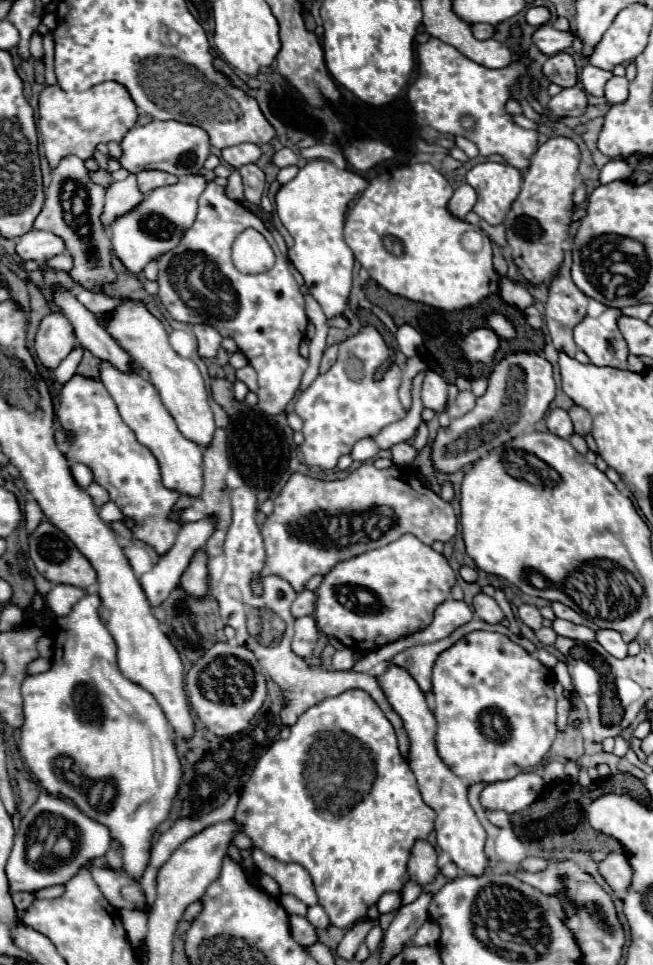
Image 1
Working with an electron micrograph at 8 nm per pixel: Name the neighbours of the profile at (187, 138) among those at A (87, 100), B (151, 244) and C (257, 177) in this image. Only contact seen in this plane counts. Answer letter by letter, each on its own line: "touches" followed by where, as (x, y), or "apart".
A: touches (127, 131)
B: touches (187, 174)
C: apart

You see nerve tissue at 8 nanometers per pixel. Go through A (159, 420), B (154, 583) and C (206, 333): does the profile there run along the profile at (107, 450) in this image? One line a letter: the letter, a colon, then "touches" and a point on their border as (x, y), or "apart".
A: touches (137, 438)
B: touches (173, 542)
C: apart

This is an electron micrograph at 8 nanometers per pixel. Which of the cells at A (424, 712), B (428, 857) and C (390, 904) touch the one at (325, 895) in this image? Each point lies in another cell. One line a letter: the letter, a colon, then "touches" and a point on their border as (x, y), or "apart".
A: touches (421, 795)
B: touches (409, 856)
C: touches (386, 893)

